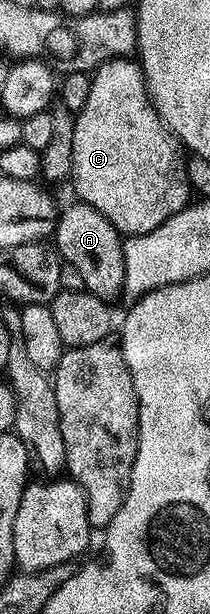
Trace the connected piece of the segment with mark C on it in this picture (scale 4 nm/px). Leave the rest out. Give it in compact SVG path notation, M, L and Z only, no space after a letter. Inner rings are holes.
M131 58L111 59L91 72L91 77L90 97L86 97L86 105L82 105L82 109L75 112L74 115L76 124L74 125L74 157L72 158L70 183L76 186L76 191L80 194L77 195L79 202L98 209L98 213L102 213L102 217L106 217L106 221L110 221L110 225L114 225L114 229L120 232L121 236L150 233L150 229L158 229L158 225L162 225L162 221L174 217L174 213L178 213L183 207L187 207L190 202L193 190L191 185L188 184L188 164L185 148L177 139L175 133L163 123L159 113L154 109L152 98L149 97L144 84L144 72L140 70L139 62L133 61Z

